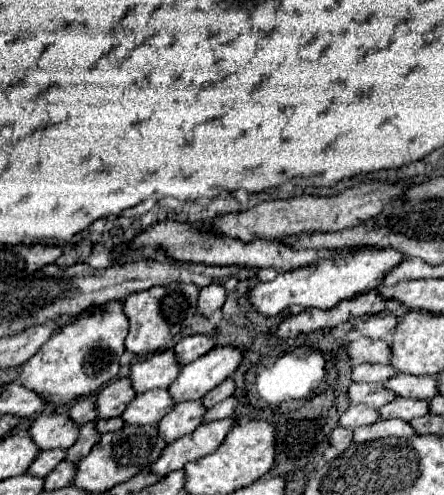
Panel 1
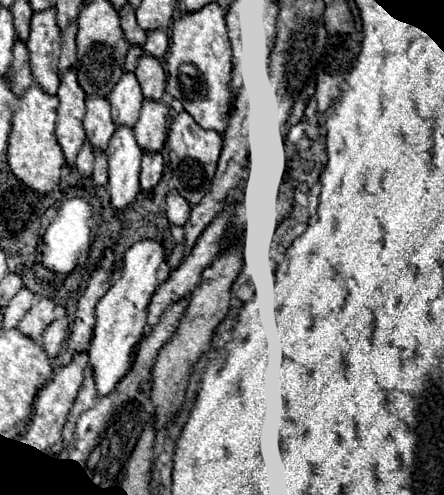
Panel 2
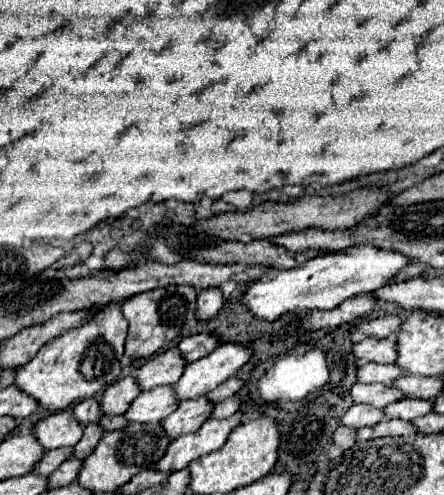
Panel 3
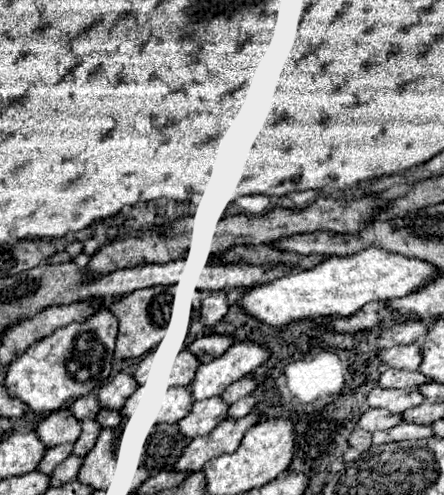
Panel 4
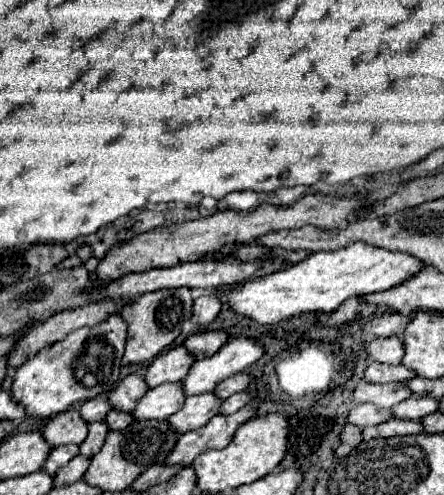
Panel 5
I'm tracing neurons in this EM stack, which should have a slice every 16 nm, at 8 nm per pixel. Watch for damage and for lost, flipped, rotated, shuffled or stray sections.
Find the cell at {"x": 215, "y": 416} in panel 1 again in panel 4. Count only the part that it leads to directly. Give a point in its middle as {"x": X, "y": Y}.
{"x": 240, "y": 409}

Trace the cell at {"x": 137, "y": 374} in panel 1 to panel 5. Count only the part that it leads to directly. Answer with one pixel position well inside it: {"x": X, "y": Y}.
{"x": 172, "y": 367}

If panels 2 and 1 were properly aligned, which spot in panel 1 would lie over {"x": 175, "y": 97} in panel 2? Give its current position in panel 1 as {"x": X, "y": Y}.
{"x": 119, "y": 366}

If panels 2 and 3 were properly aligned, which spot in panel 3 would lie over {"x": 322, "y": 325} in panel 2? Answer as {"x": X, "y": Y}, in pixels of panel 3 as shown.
{"x": 235, "y": 126}

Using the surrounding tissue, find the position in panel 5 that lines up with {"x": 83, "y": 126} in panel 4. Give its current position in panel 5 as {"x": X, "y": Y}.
{"x": 93, "y": 129}

